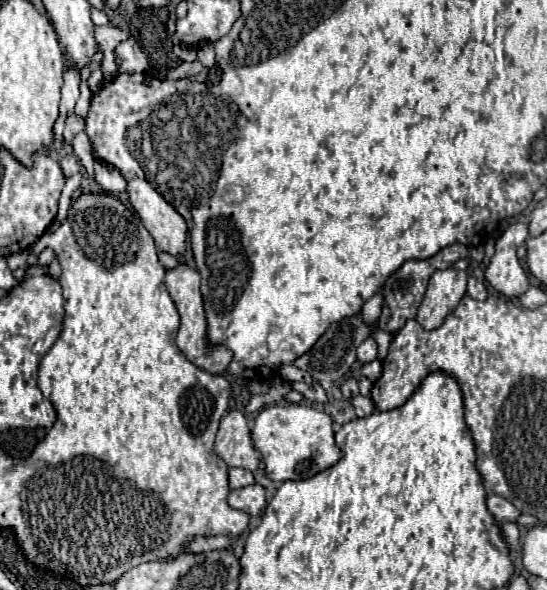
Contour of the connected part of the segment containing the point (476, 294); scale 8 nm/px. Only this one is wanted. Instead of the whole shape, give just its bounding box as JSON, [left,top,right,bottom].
[468,276,488,300]

